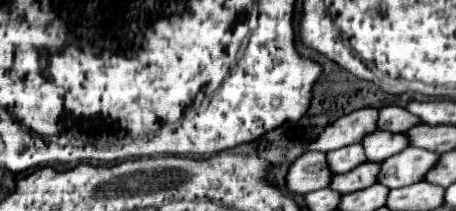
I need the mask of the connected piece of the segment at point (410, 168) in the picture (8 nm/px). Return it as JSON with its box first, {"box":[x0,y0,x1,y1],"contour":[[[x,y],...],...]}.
{"box":[376,148,438,188],"contour":[[[406,148],[404,152],[380,162],[376,182],[388,188],[402,188],[420,182],[424,174],[436,164],[438,154],[422,148]]]}

